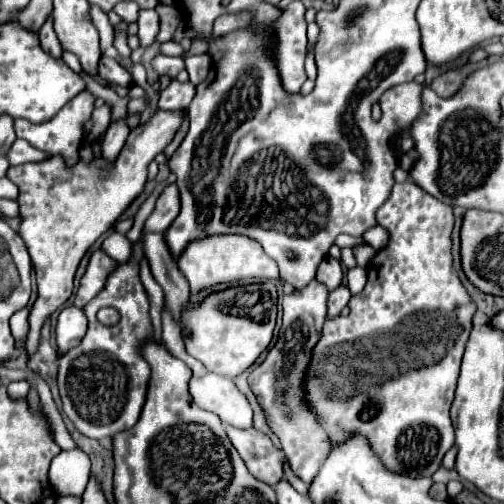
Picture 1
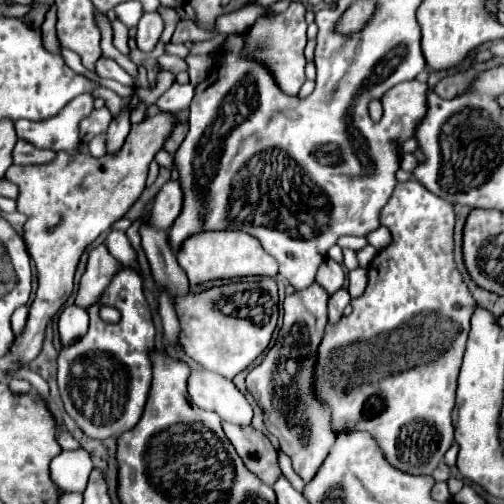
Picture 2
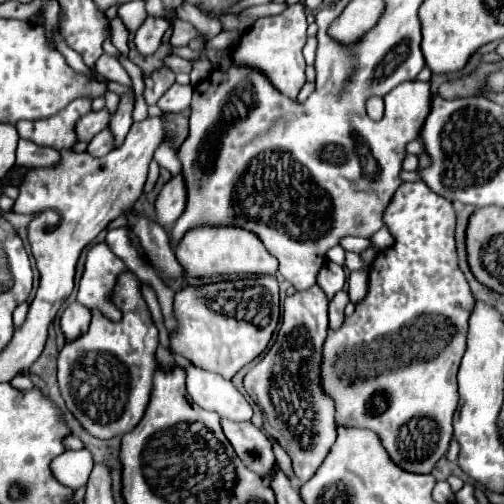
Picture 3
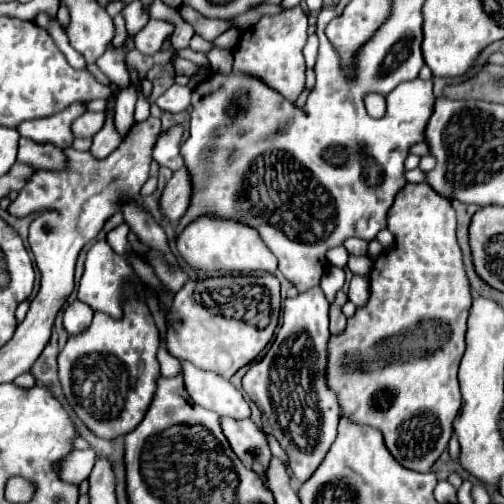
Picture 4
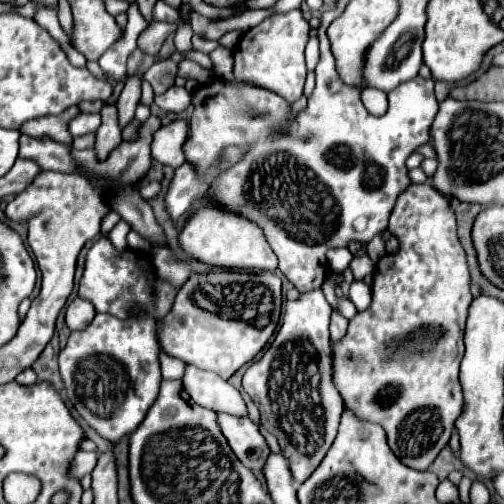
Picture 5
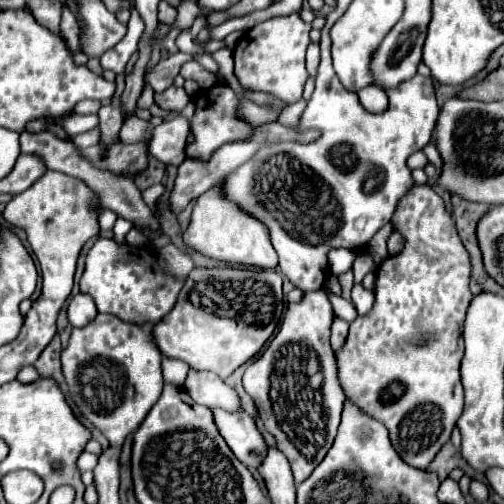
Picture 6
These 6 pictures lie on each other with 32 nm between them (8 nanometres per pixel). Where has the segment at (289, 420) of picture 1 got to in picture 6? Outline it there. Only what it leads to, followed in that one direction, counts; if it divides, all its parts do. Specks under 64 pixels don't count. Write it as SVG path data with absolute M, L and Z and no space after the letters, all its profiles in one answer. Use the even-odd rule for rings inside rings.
M324 290L306 292L302 302L288 304L282 326L270 346L244 372L244 390L252 396L266 432L276 438L300 484L326 456L336 438L344 392L338 382L338 366L330 348L334 308Z

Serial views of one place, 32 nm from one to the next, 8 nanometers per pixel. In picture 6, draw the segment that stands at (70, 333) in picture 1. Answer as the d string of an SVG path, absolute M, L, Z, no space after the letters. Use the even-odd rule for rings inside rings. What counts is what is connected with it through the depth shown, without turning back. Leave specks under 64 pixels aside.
M82 292L76 294L68 304L68 318L74 328L82 328L84 324L92 322L96 314L98 314L96 304L88 294L82 294Z

